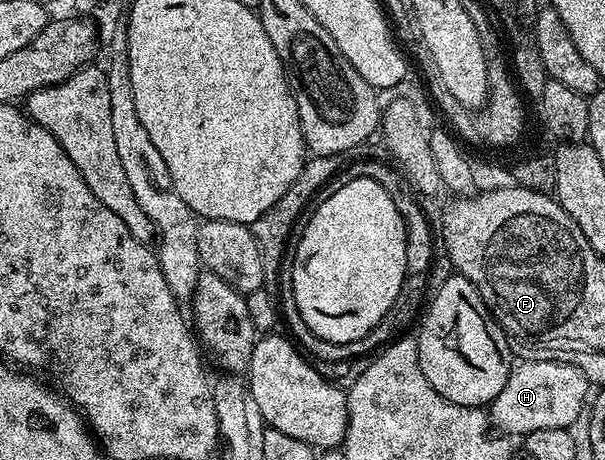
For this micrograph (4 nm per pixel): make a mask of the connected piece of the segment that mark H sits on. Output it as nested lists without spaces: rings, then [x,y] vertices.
[[[519,361],[511,367],[508,383],[490,404],[488,416],[499,433],[514,438],[545,428],[569,429],[585,409],[588,388],[589,379],[575,366],[556,361]]]

